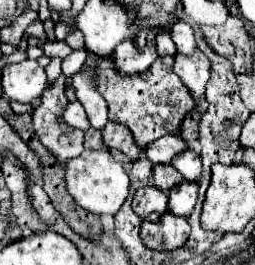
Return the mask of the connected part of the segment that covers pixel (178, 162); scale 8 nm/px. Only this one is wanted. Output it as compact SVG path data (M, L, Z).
M190 146L184 152L180 152L176 158L172 158L172 166L176 166L176 170L190 182L196 182L200 178L202 170L200 154L196 154Z

